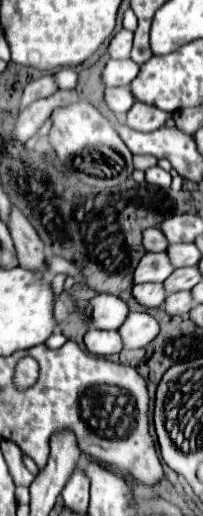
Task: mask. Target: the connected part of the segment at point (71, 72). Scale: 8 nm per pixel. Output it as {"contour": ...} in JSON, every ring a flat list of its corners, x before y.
{"contour":[[62,68,60,72,56,72,56,80,60,88,76,88,78,74,74,68]]}

